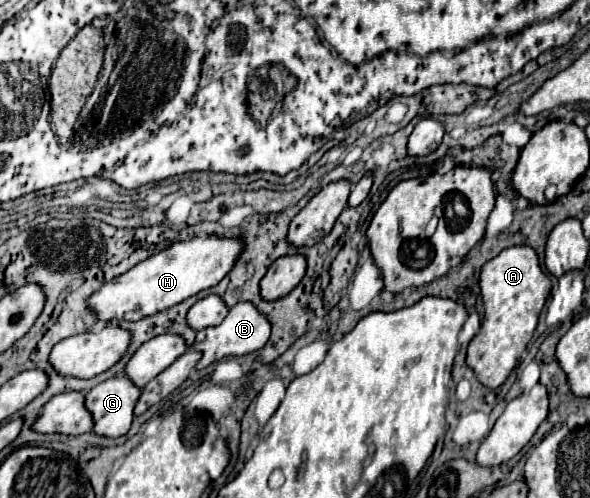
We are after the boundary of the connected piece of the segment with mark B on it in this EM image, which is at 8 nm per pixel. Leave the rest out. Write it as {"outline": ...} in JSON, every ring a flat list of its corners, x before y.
{"outline":[[240,302,236,306,230,308,228,316,222,320,222,324,218,326,210,326,204,328,196,334,196,342,194,348,200,350,204,356,202,360,196,364,196,368,206,368,216,360,228,358,228,356,244,356,244,354,252,354,256,350,260,350,270,338,270,324,268,318,254,306,248,302]]}

